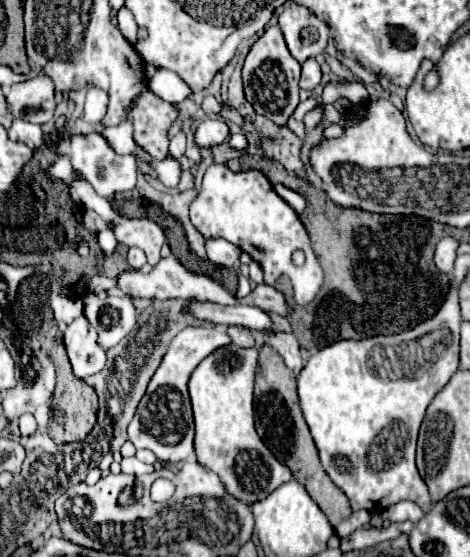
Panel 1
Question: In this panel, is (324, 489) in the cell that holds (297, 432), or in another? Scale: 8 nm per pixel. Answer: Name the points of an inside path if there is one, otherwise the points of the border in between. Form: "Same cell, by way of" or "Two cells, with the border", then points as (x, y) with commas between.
Same cell, by way of (309, 461)

